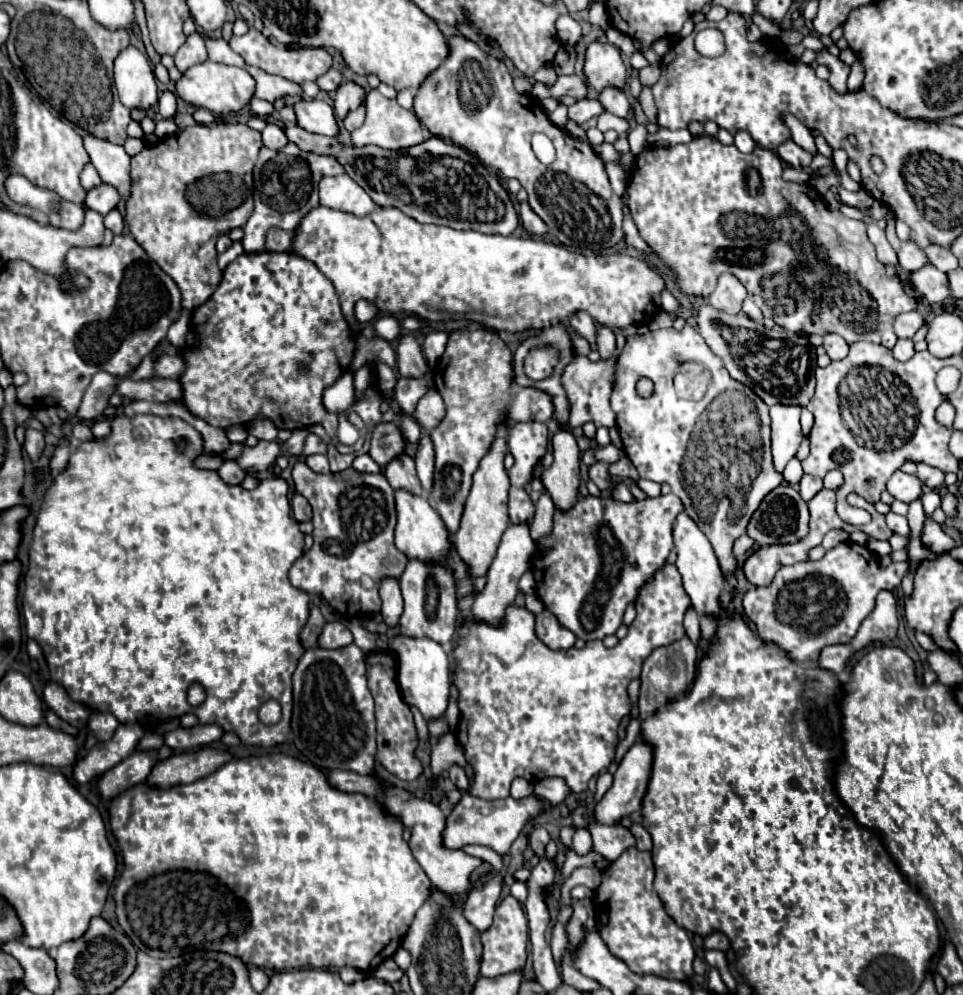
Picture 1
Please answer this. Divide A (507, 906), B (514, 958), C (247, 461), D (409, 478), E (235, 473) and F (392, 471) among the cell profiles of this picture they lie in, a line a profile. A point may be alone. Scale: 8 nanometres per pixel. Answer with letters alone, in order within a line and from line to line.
A B
C
D F
E

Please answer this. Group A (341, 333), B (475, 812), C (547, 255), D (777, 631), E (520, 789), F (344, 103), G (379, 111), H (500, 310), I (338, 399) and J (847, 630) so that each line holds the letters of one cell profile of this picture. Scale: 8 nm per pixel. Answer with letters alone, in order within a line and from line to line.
A
B
C H
D J
E
F
G
I

